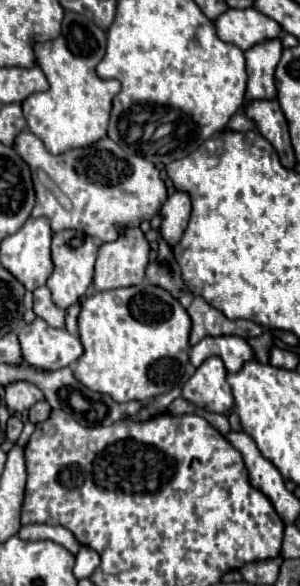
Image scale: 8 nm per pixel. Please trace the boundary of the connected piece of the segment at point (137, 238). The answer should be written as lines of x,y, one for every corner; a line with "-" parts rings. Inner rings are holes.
139,227
127,229
117,241
99,249
95,263
95,291
139,285
149,263
149,243

